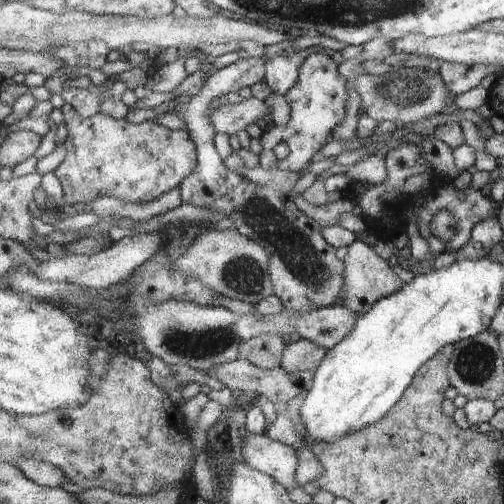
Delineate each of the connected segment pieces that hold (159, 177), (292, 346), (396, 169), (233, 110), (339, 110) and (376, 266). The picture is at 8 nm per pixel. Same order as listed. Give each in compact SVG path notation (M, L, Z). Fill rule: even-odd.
M65 104L63 122L67 126L66 157L54 171L63 188L67 205L91 204L99 196L117 196L135 203L150 203L191 176L196 168L193 139L186 131L170 130L156 120L138 125L127 120L114 120L97 113L85 118L70 104Z
M299 339L284 345L281 351L279 366L286 372L297 370L314 371L323 360L327 350L314 345L310 340Z
M401 141L396 148L386 150L384 152L384 167L386 175L381 184L372 185L352 181L343 189L347 193L347 199L359 208L361 216L375 236L389 236L399 230L405 231L408 224L415 224L419 236L429 244L427 254L435 258L443 252L457 253L459 248L468 241L472 226L475 226L475 223L481 223L484 219L493 217L496 212L496 204L482 190L473 189L471 186L457 190L453 187L450 178L447 176L439 177L438 174L435 174L429 162L422 157L420 147L413 143ZM414 174L427 176L427 184L416 193L403 197L401 195L403 183ZM443 209L451 212L457 221L457 230L452 239L446 243L441 243L434 236L431 236L427 230L427 223L431 220L433 214Z
M252 96L242 99L239 104L219 104L214 109L209 107L209 120L214 132L221 132L227 136L269 116L270 111L264 106L263 101Z
M320 53L309 54L299 64L295 84L285 92L285 100L289 106L289 119L283 125L274 125L262 131L259 137L261 150L258 153L258 166L281 168L289 172L301 172L309 162L317 157L317 151L323 144L329 142L330 132L344 117L347 100L346 81L337 71L337 57L326 57ZM277 144L285 144L288 154L283 159L277 159L273 148Z
M356 240L346 249L347 255L342 261L344 264L344 271L342 272L344 285L342 286L342 294L340 295L342 300L338 301L338 306L345 307L356 313L363 313L380 298L393 294L404 284L404 282L393 273L386 261L375 253L373 248Z

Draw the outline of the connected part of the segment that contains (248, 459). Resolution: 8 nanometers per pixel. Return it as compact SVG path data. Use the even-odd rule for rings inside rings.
M246 430L241 446L245 462L253 470L270 476L286 491L298 486L294 479L296 452L289 445Z

